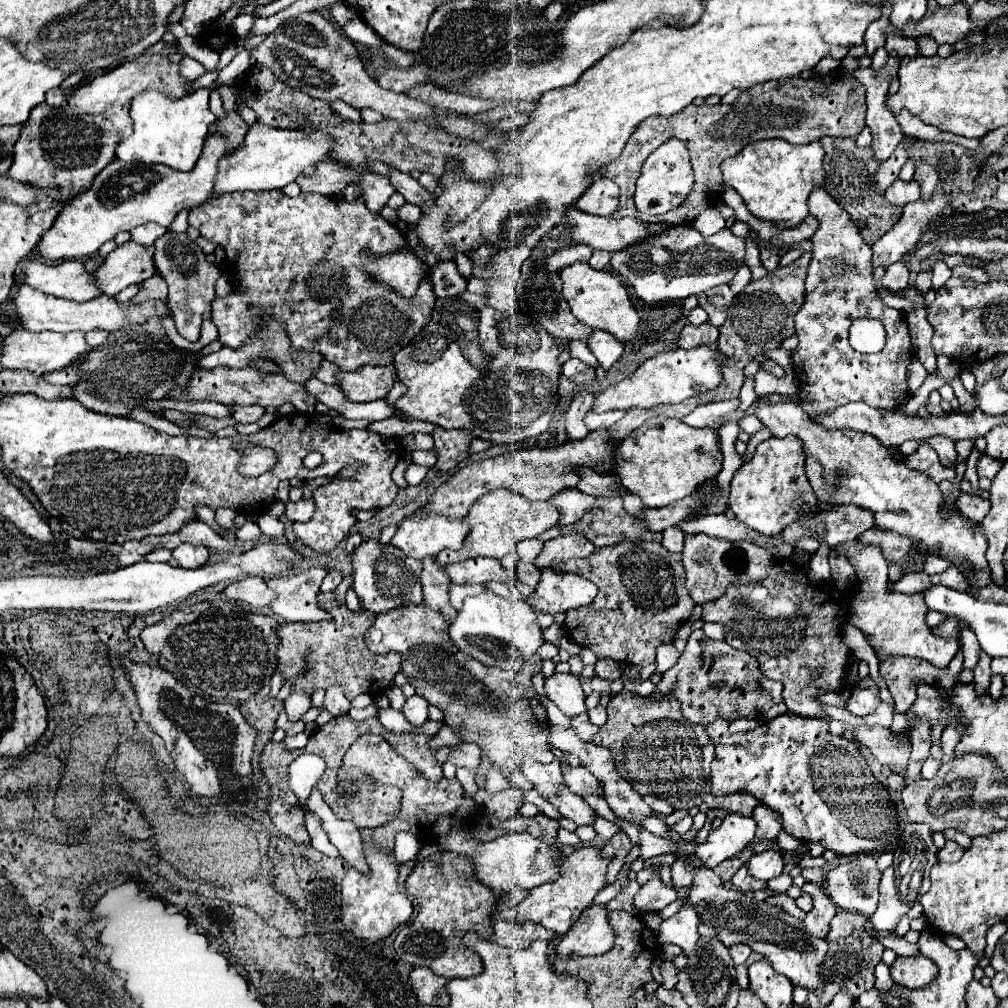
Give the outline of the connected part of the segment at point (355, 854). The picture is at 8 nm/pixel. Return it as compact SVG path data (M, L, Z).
M314 788L310 798L308 798L308 808L312 812L316 812L322 820L322 828L326 830L330 842L340 850L342 858L354 866L358 872L362 874L370 874L370 868L366 864L366 858L364 858L364 850L362 850L362 836L360 836L360 830L352 824L352 822L346 822L346 820L338 820L334 816L334 812L326 806L322 794Z

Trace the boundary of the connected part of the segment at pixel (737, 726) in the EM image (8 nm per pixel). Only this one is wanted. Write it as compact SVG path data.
M736 718L734 722L730 722L730 732L748 732L754 730L758 726L758 720L748 720L748 718Z

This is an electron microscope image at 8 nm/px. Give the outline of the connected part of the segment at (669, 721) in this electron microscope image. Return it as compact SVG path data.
M624 690L610 700L608 720L596 734L594 742L608 746L612 754L618 754L618 774L622 774L622 778L626 778L642 796L658 796L674 810L690 810L704 802L708 808L724 808L734 814L752 816L752 810L758 806L758 800L748 792L720 798L710 794L710 766L715 747L704 726L694 726L682 718L676 698L664 698L658 702Z

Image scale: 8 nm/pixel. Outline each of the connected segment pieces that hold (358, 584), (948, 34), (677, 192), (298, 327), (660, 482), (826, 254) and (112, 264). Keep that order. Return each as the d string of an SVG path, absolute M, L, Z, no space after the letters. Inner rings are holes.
M368 540L360 544L352 556L354 568L354 590L360 598L360 606L374 614L390 612L398 606L420 604L422 602L422 560L408 558L392 544L380 544L378 540Z
M956 2L952 6L940 6L934 12L926 12L924 18L918 24L906 24L900 28L894 28L892 24L886 28L886 36L908 36L908 38L934 38L938 44L956 44L958 40L964 40L968 30L972 28L986 28L986 22L974 22L968 16L968 8L962 2Z
M670 138L672 142L664 142L662 146L670 146L670 148L658 148L656 152L652 152L642 168L642 174L638 178L638 186L636 186L634 194L634 202L638 212L644 214L666 214L674 208L678 208L686 196L692 190L694 184L694 172L690 166L690 156L686 154L686 146L682 146L680 140ZM682 168L688 168L682 172Z
M282 190L234 192L212 196L202 206L190 210L188 224L200 230L206 240L220 244L226 250L228 268L236 280L232 294L214 300L214 324L218 326L220 342L224 346L238 348L258 330L258 316L272 314L286 324L286 332L296 350L316 350L346 372L354 372L366 364L392 364L394 354L402 350L432 318L436 294L428 280L424 280L416 296L408 300L390 292L388 286L374 282L362 270L362 248L370 248L372 256L408 250L404 236L380 214L370 212L362 198L348 202L344 198L322 194L300 194L288 198Z
M654 416L634 434L628 434L614 452L614 470L622 486L640 496L644 506L662 508L696 492L704 480L722 468L720 438L712 428L692 428L674 418Z
M818 186L810 198L808 198L810 214L814 214L820 222L818 232L812 236L812 262L808 268L808 278L806 278L806 302L802 310L796 314L796 336L800 340L798 348L792 352L794 358L794 368L796 376L800 380L800 390L798 396L802 400L802 408L810 416L828 416L832 414L838 406L844 406L848 402L866 402L868 406L874 408L898 408L906 396L908 396L908 384L906 384L906 372L908 364L914 356L913 346L908 336L908 326L904 320L904 314L888 308L878 292L874 290L874 280L872 280L872 266L870 266L870 246L862 240L858 234L856 224L850 220L848 212L834 202L834 198L826 192L824 186ZM856 318L878 318L888 334L886 348L878 354L860 354L854 352L848 344L848 328L852 320Z
M132 240L116 246L116 250L110 252L104 264L94 272L106 296L116 296L122 288L144 282L154 274L154 246L142 246Z

